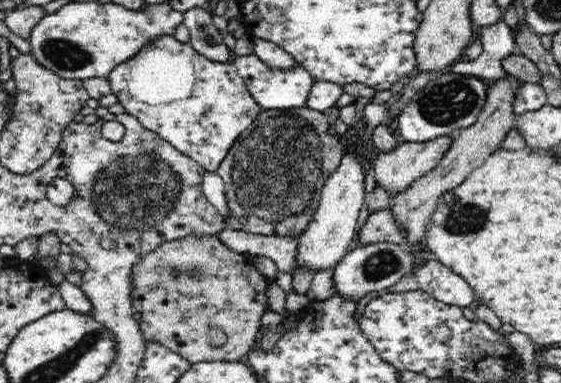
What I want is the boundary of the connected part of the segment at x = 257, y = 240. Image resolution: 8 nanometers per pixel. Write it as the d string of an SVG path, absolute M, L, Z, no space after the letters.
M225 227L217 239L236 253L270 258L280 271L293 273L296 269L297 236L264 236Z

